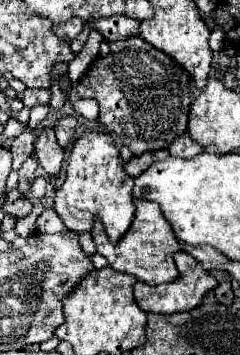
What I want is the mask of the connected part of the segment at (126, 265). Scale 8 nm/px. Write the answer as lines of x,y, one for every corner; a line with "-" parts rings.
134,200
134,204
136,204
134,220
132,220
128,232
118,242
110,242
106,232
104,232
104,226
98,220
94,220
90,234
92,234
92,240
96,244
96,252
102,254
114,270
124,272
124,274
132,274
146,284
174,282
178,278
178,270
176,270
176,264
172,260
172,254
176,250
180,250
180,244
174,238
170,224
162,216
162,210
158,204
148,202
148,200

